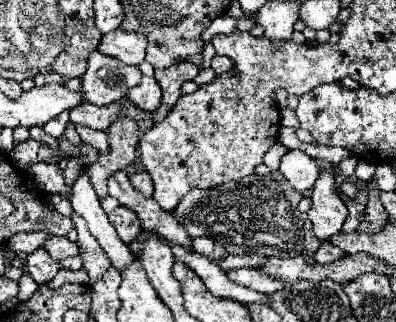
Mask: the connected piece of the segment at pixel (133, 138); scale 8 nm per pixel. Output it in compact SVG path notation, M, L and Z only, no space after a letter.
M121 116L115 120L107 130L109 140L109 154L99 156L97 162L87 166L87 176L93 182L93 188L99 198L105 198L107 192L107 180L119 170L125 170L129 164L135 162L135 150L139 144L139 126L137 120L131 116Z

